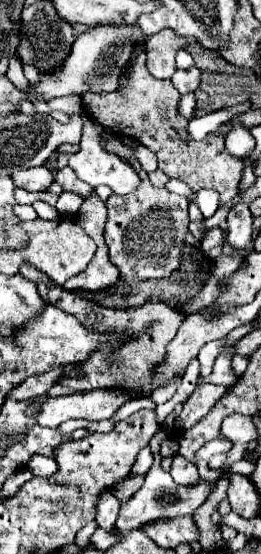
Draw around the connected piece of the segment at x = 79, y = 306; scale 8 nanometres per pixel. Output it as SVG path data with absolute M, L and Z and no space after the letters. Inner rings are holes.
M23 265L19 273L37 285L43 301L49 301L55 307L59 307L61 311L71 313L73 317L77 317L79 323L85 323L87 327L93 327L95 331L129 331L129 335L133 335L133 339L125 339L125 343L121 343L121 347L117 347L117 351L95 351L95 355L89 357L79 367L81 375L61 377L47 391L49 397L89 393L89 391L97 391L97 389L123 387L123 391L129 391L133 387L145 387L145 383L149 383L149 379L153 379L153 367L157 363L161 363L161 359L165 359L165 347L169 345L169 339L173 339L173 335L177 335L181 323L185 321L185 315L181 311L177 311L165 303L145 303L143 307L137 307L137 309L107 309L93 301L77 297L75 293L65 291L63 287L57 287L45 273L37 271L35 267ZM145 331L149 331L149 335L145 335Z

